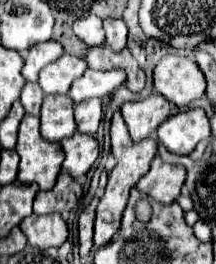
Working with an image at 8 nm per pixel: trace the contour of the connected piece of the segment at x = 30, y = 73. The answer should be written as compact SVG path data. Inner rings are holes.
M46 41L46 43L36 43L34 47L30 47L28 57L26 57L26 65L22 69L22 75L26 81L38 81L38 73L44 65L52 63L54 59L58 59L64 53L62 45L58 41Z

